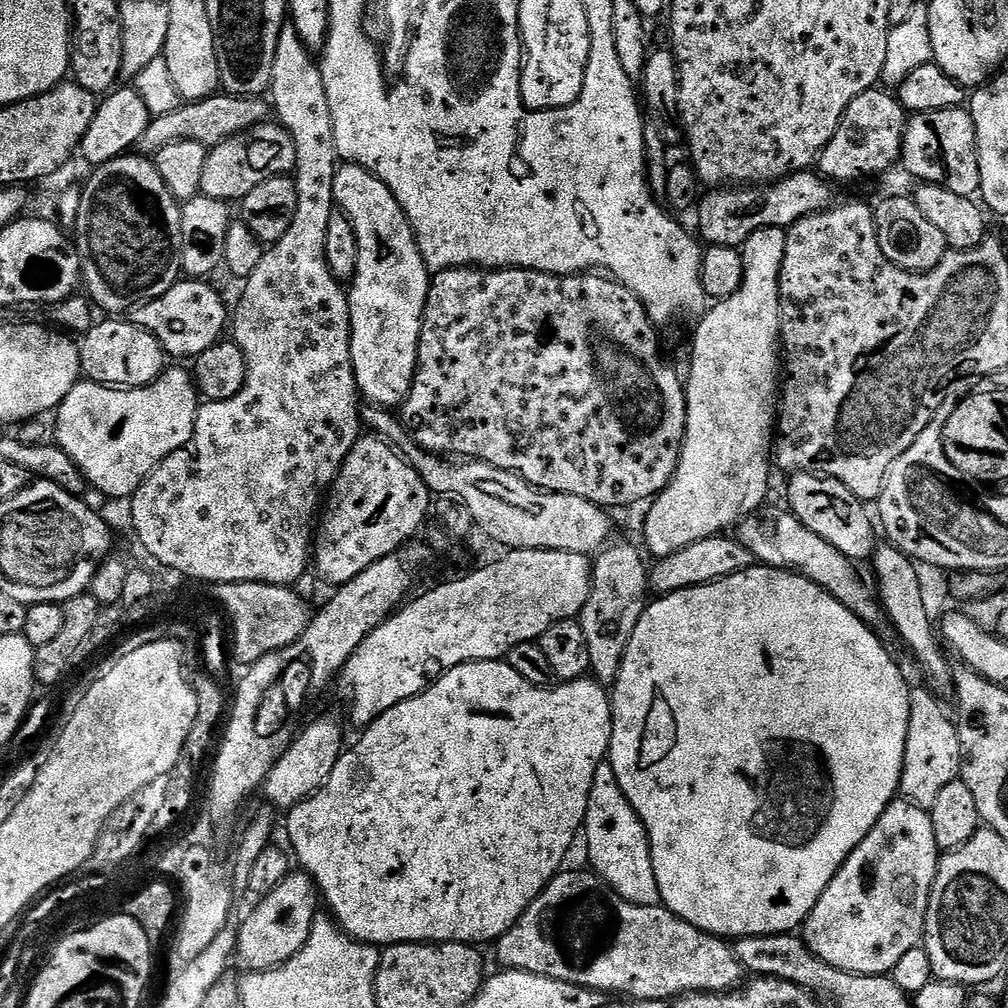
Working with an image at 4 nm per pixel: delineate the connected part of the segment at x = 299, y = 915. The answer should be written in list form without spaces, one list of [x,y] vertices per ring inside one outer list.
[[[303,870],[289,871],[288,876],[277,888],[272,890],[270,894],[259,897],[256,909],[249,914],[238,928],[237,961],[242,962],[243,969],[254,972],[265,972],[279,967],[282,963],[286,963],[288,959],[293,958],[302,947],[306,946],[306,942],[312,933],[314,926],[314,918],[318,914],[316,908],[316,900],[318,904],[318,889],[316,881]]]

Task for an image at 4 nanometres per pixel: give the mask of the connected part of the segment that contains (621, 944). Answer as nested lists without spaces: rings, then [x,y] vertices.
[[[585,870],[585,872],[568,871],[557,872],[553,880],[538,894],[538,898],[534,898],[534,902],[530,902],[530,906],[522,914],[522,918],[518,918],[518,922],[505,936],[501,936],[499,940],[495,941],[496,960],[500,963],[501,969],[526,970],[530,974],[542,974],[546,978],[558,978],[562,982],[570,982],[574,986],[582,986],[583,988],[592,988],[596,992],[605,994],[621,992],[624,998],[633,1000],[671,1000],[673,996],[682,996],[686,992],[730,992],[741,987],[746,973],[742,965],[736,961],[733,945],[727,939],[711,936],[709,932],[703,932],[694,926],[690,926],[690,922],[675,916],[669,908],[638,906],[626,902],[591,870]]]

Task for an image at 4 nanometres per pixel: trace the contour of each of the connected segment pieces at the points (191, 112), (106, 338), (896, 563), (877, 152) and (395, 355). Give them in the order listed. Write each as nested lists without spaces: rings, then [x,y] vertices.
[[[217,94],[208,96],[204,100],[184,102],[170,114],[152,117],[152,121],[148,123],[142,134],[138,152],[141,156],[151,157],[158,150],[162,150],[162,146],[170,146],[172,142],[183,140],[205,144],[211,150],[217,148],[222,142],[226,142],[226,138],[250,130],[255,124],[265,123],[269,116],[269,105],[255,96]]]
[[[104,318],[101,324],[100,321],[93,323],[92,329],[83,333],[78,343],[81,373],[92,383],[104,384],[108,388],[146,388],[163,374],[166,367],[166,353],[158,338],[154,338],[128,318]]]
[[[884,542],[877,547],[870,557],[872,572],[876,575],[874,592],[878,597],[878,603],[884,609],[884,615],[891,627],[896,628],[898,635],[904,639],[906,647],[912,651],[914,659],[920,663],[924,671],[923,683],[929,692],[936,696],[941,702],[948,702],[956,695],[954,680],[952,678],[953,667],[948,664],[944,657],[941,639],[938,637],[937,629],[934,627],[934,620],[928,617],[928,608],[924,605],[924,588],[920,585],[920,576],[916,573],[917,565],[912,557],[900,551],[895,544]]]
[[[879,87],[866,90],[846,106],[844,116],[834,130],[834,138],[826,142],[818,157],[818,172],[825,180],[864,180],[867,176],[880,176],[892,167],[897,167],[906,113],[899,99]]]
[[[345,163],[334,178],[334,204],[354,226],[358,240],[358,270],[350,281],[348,305],[352,323],[352,365],[356,387],[369,405],[389,410],[403,405],[416,373],[418,342],[426,310],[430,270],[424,265],[414,230],[398,206],[398,198],[374,174],[356,164]]]

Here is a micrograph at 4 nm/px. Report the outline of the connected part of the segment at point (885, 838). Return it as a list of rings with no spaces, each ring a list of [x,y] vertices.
[[[897,798],[889,804],[888,809],[882,814],[882,818],[878,818],[878,822],[870,830],[870,834],[866,834],[866,838],[858,845],[856,849],[846,858],[846,862],[836,871],[836,876],[830,882],[830,886],[826,886],[826,890],[822,894],[822,898],[818,898],[818,902],[814,906],[814,910],[810,910],[810,914],[804,919],[802,925],[802,939],[804,945],[812,951],[822,962],[826,962],[830,966],[834,966],[843,972],[853,972],[854,974],[862,974],[863,976],[887,976],[893,970],[894,966],[898,966],[898,961],[908,953],[909,950],[921,947],[924,939],[924,923],[926,922],[926,910],[930,902],[930,894],[934,886],[934,878],[936,871],[940,865],[941,858],[940,847],[934,838],[934,826],[932,825],[931,815],[925,809],[909,804],[903,798]]]

